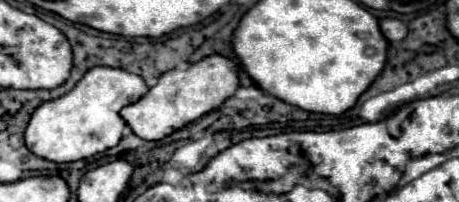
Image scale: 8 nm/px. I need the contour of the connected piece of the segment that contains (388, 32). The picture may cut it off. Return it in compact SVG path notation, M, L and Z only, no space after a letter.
M382 19L380 29L388 41L402 41L408 35L408 27L400 19Z

